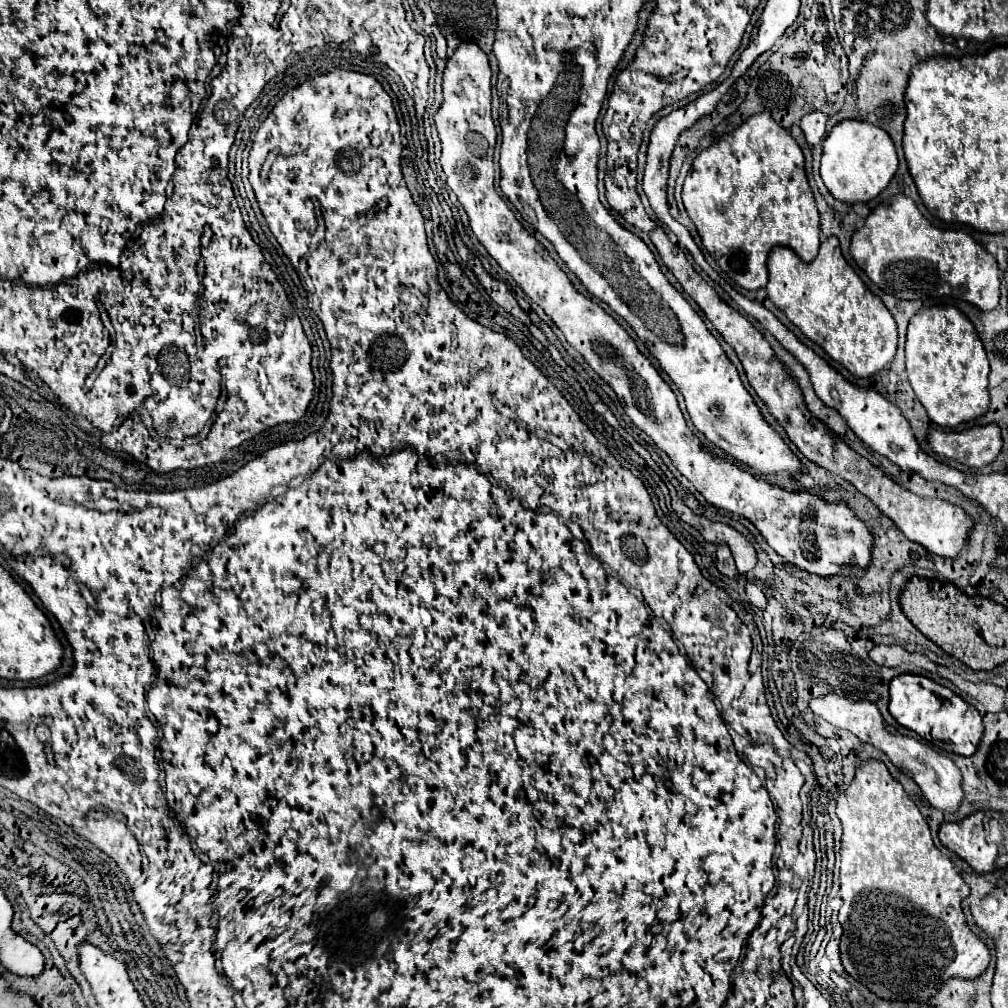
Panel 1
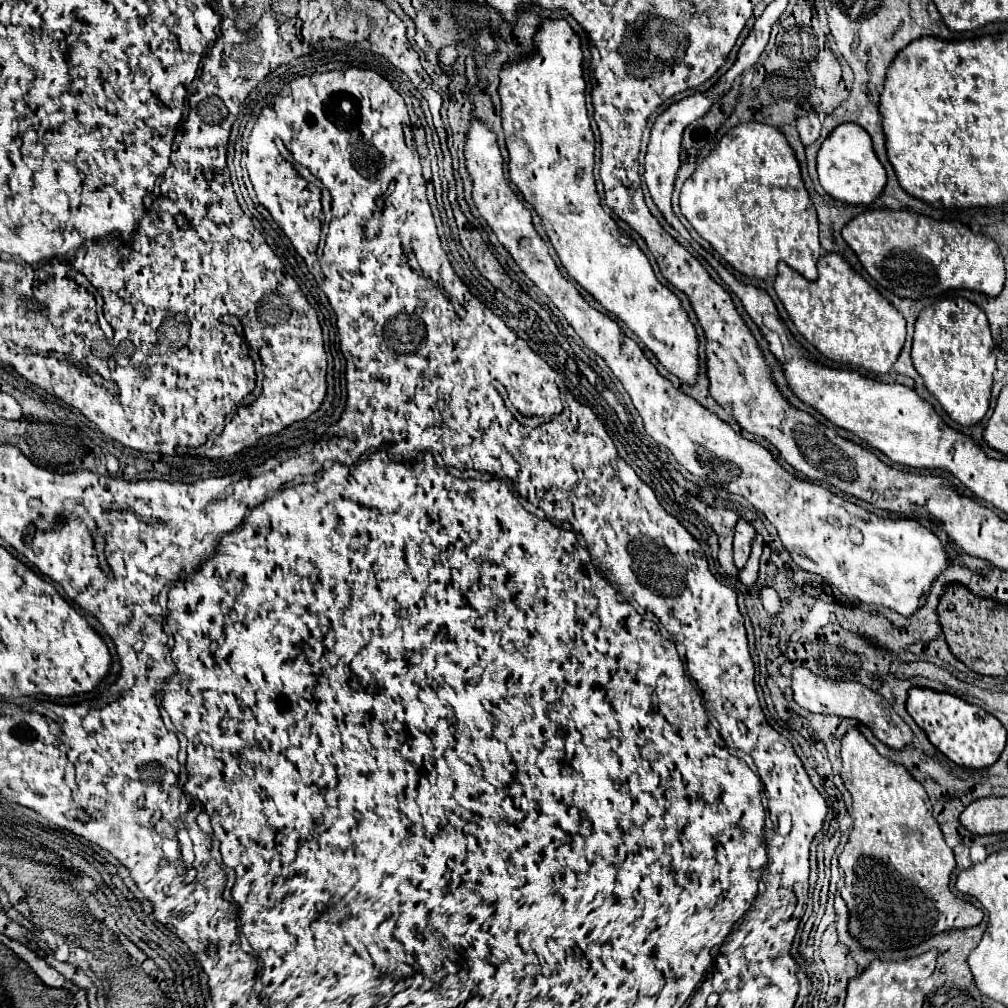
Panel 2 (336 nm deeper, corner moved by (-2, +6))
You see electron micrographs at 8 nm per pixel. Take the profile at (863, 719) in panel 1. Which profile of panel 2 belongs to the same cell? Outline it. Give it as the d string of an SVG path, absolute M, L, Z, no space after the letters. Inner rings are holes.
M795 668L793 670L793 696L795 696L795 702L809 712L835 714L841 718L855 718L863 722L891 750L899 752L913 744L913 730L901 720L901 716L893 710L893 706L881 694L869 690L867 686L859 682L823 680L815 676L813 672L809 672L807 668Z

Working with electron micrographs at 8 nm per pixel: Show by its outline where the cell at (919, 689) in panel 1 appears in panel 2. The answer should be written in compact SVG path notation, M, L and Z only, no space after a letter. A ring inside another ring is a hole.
M911 688L907 698L907 712L917 722L917 726L927 734L927 738L955 764L967 766L967 768L989 768L999 754L1005 748L1007 732L1003 724L985 712L979 706L967 704L961 698L947 694L947 692L935 692L931 688Z

